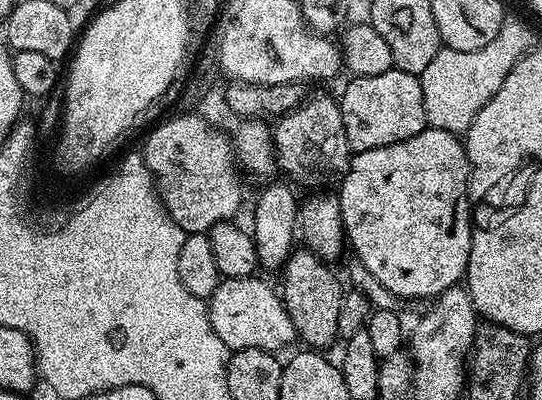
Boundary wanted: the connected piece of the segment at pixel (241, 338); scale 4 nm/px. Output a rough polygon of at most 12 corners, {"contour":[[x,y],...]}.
{"contour":[[261,275],[219,279],[208,307],[231,350],[281,353],[296,340]]}

